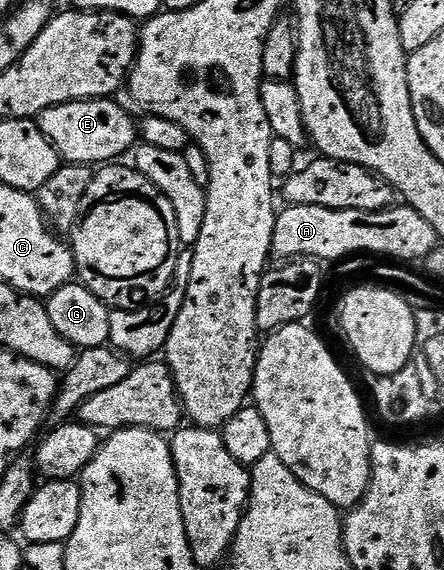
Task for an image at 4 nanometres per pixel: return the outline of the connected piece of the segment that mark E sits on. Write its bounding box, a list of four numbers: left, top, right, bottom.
[38,98,138,166]

